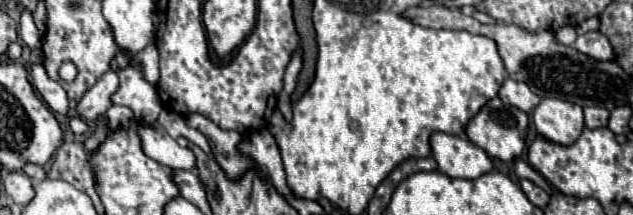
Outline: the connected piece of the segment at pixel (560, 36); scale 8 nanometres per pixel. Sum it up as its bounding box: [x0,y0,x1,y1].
[553,26,577,46]

